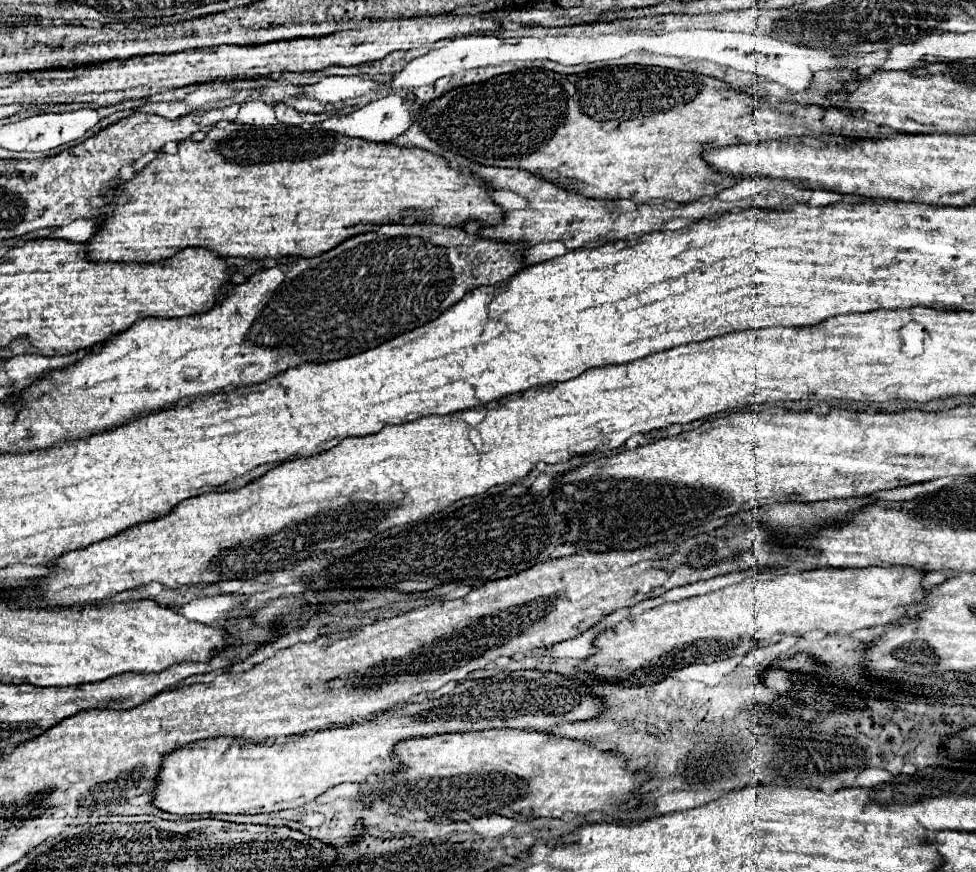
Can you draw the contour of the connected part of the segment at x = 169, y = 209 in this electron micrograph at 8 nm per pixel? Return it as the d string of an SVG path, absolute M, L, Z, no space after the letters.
M224 123L224 127L210 127L204 141L184 139L184 143L178 143L178 151L174 155L166 151L158 151L156 157L140 171L134 173L132 179L120 181L110 191L110 203L112 213L106 213L98 219L96 233L86 241L88 247L88 261L92 263L104 263L104 261L162 261L172 257L176 251L184 247L204 247L208 251L218 253L220 257L244 257L244 259L280 259L280 257L316 257L344 239L358 235L362 231L354 231L356 225L364 227L380 227L384 223L436 223L436 225L462 225L468 219L482 221L486 225L496 225L502 219L502 207L496 205L490 197L490 189L486 183L482 183L478 177L466 177L460 171L452 169L444 157L428 153L424 149L410 149L410 147L398 147L392 143L374 143L364 139L346 137L332 131L320 131L320 129L302 129L302 127L288 127L288 125L272 125L272 127L254 127L254 125L238 125L238 123Z

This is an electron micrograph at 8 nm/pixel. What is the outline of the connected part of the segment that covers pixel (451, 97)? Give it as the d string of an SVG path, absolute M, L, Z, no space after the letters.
M642 65L606 67L606 77L604 69L576 75L560 75L548 69L524 69L496 75L484 83L456 87L418 109L420 127L446 151L480 165L526 169L584 197L632 199L636 205L650 203L650 199L688 203L704 195L716 195L734 185L736 179L720 175L706 165L700 157L704 149L798 137L808 131L826 133L820 119L822 109L818 105L770 105L760 97L750 97L744 91L738 93L712 77Z

